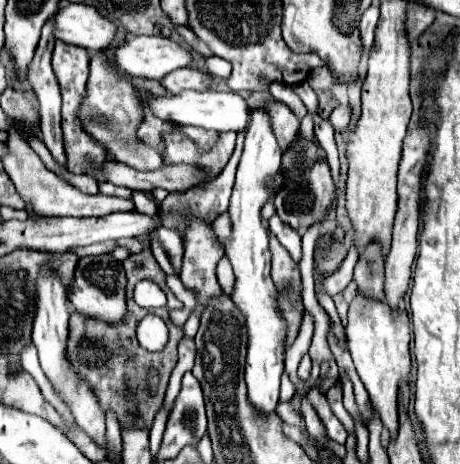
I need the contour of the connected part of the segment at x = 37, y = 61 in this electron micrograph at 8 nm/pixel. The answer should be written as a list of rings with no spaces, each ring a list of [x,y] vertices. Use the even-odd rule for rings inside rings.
[[[47,20],[47,24],[43,26],[41,32],[41,40],[37,44],[35,56],[31,60],[31,68],[27,74],[27,82],[29,86],[35,90],[39,102],[41,102],[41,132],[43,132],[43,142],[49,148],[51,156],[65,168],[67,166],[67,156],[65,156],[65,148],[63,148],[63,136],[61,136],[61,92],[59,92],[59,84],[55,80],[55,74],[51,70],[51,52],[53,52],[53,24],[51,20]]]

